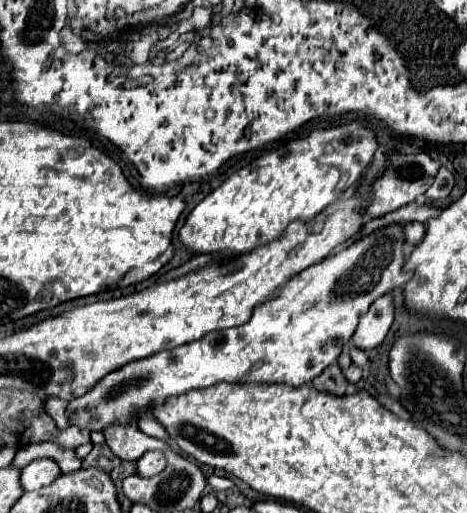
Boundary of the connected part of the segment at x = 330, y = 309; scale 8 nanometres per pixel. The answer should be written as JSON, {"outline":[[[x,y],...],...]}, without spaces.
{"outline":[[[388,224],[378,228],[372,234],[352,242],[350,246],[334,252],[316,266],[310,266],[302,274],[294,276],[280,290],[280,296],[258,306],[244,326],[226,328],[214,334],[206,334],[200,340],[194,340],[186,346],[174,350],[162,350],[150,358],[142,358],[122,366],[120,370],[104,376],[90,392],[80,398],[74,398],[68,404],[70,424],[78,424],[88,430],[104,430],[112,422],[128,424],[134,422],[138,412],[150,412],[150,406],[162,404],[166,398],[176,394],[186,394],[194,388],[206,388],[218,382],[266,382],[276,384],[284,382],[288,386],[302,386],[312,382],[324,368],[328,368],[340,356],[344,344],[350,340],[358,326],[358,316],[364,314],[370,304],[384,296],[386,292],[404,286],[414,272],[404,270],[404,224]]]}

